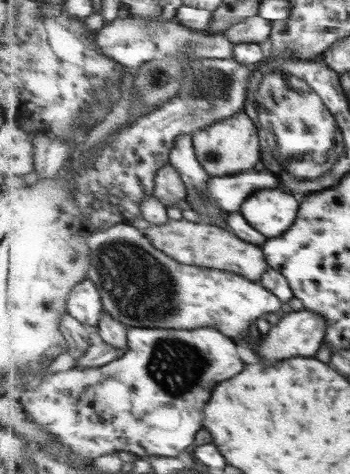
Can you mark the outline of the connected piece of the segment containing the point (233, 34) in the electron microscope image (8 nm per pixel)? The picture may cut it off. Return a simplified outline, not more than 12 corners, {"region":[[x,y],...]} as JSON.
{"region":[[254,16],[223,35],[234,45],[267,45],[271,20]]}

